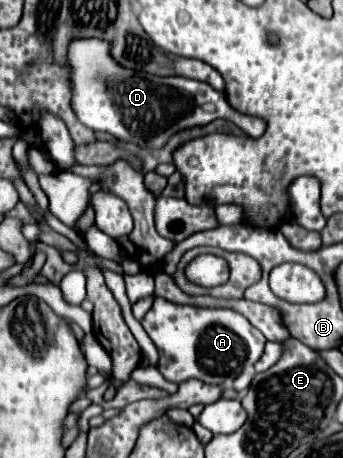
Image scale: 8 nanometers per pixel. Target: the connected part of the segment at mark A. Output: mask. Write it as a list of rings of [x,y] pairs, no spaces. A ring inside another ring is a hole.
[[[154,298],[152,308],[142,318],[142,326],[158,348],[158,370],[174,384],[190,378],[206,384],[228,384],[244,370],[246,362],[252,366],[260,360],[266,344],[262,332],[232,308],[176,306],[168,300]]]

